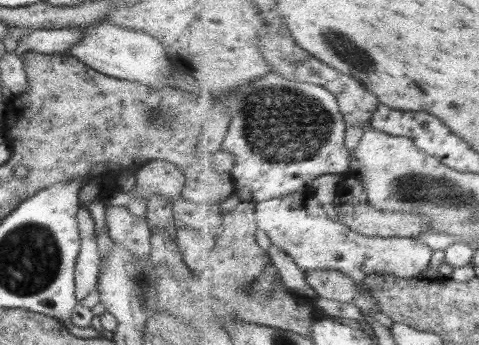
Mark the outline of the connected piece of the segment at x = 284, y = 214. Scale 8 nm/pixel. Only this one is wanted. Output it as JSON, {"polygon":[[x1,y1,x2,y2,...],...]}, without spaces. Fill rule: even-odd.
{"polygon":[[311,190,294,191,286,196,256,203,258,227,273,245,291,256,303,269,342,271,357,284,371,274,391,274,405,279,423,278,434,249,417,238,368,236,341,221,331,221]]}

